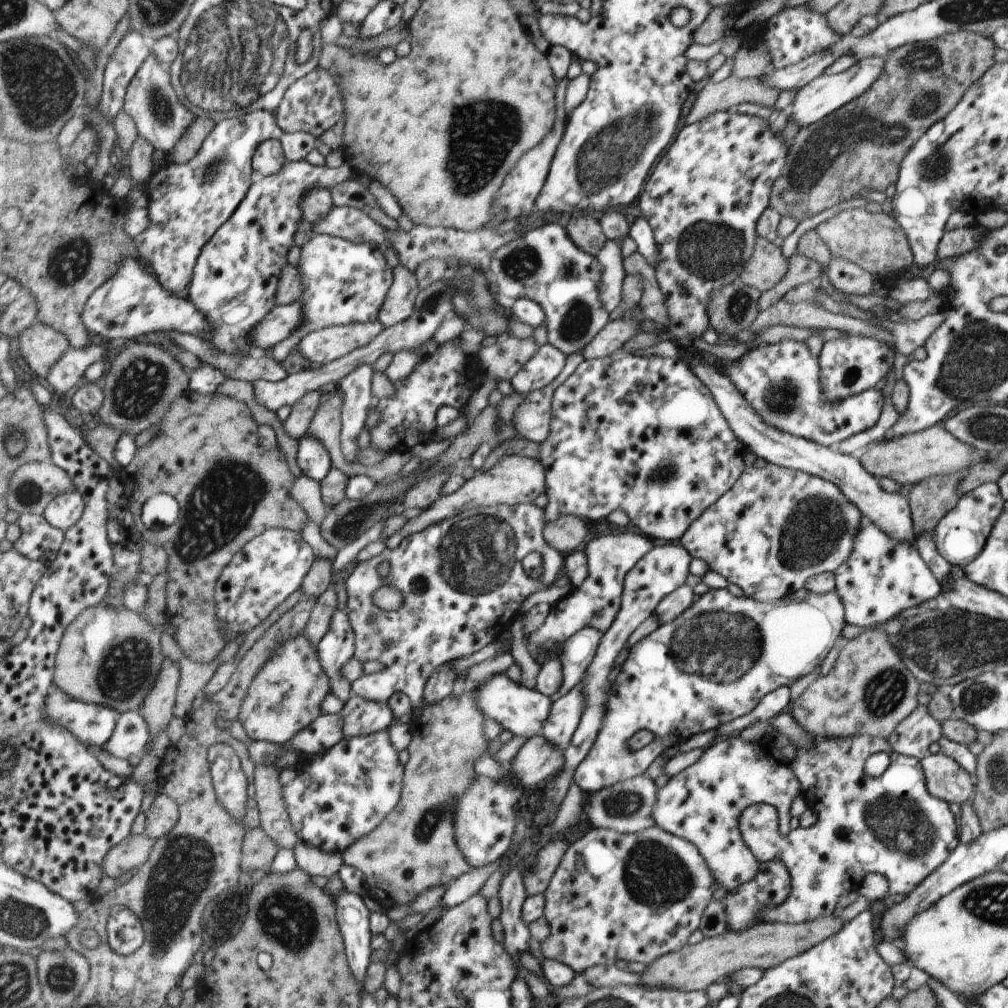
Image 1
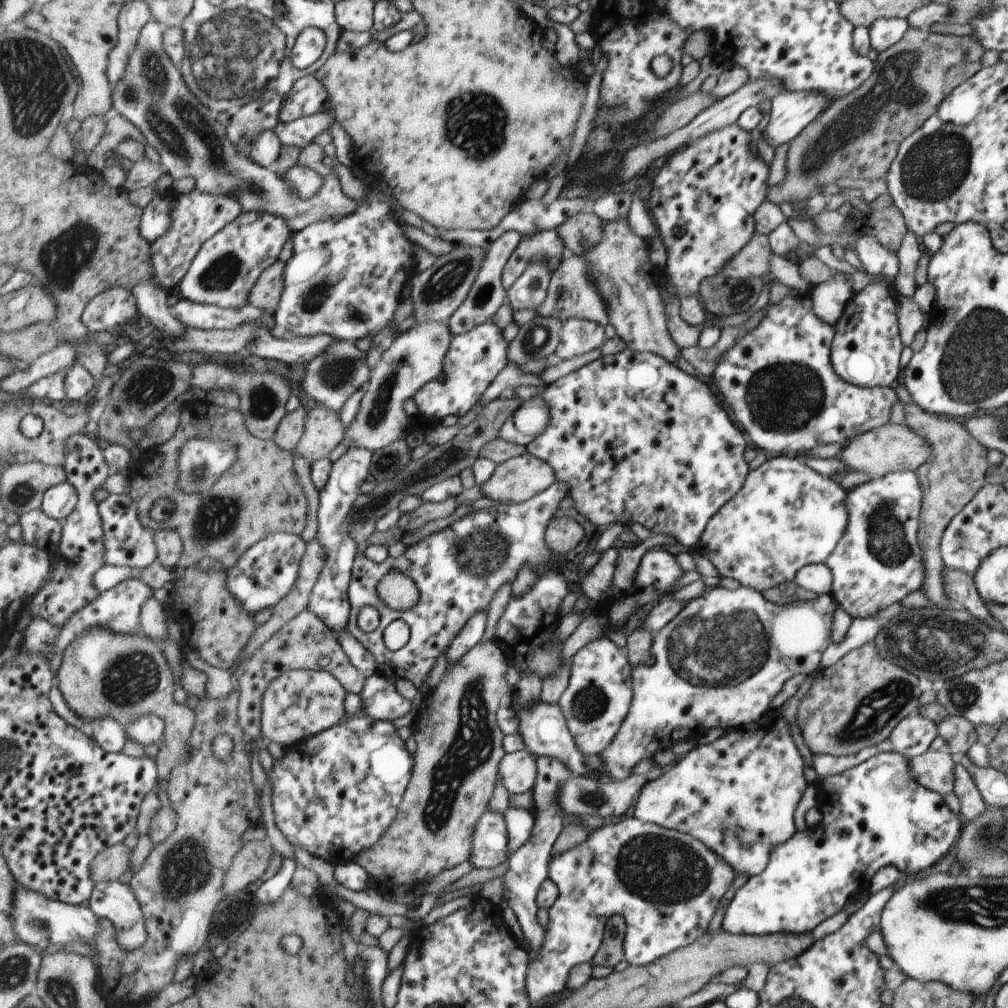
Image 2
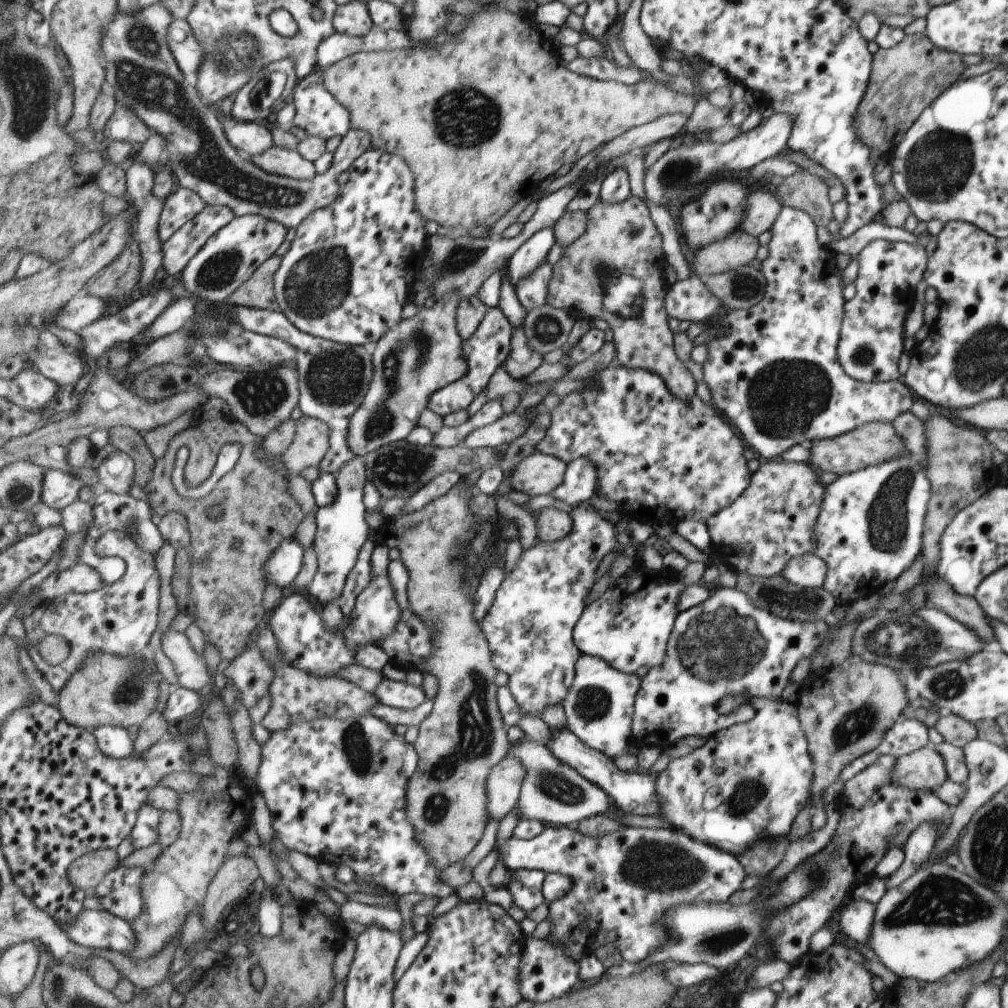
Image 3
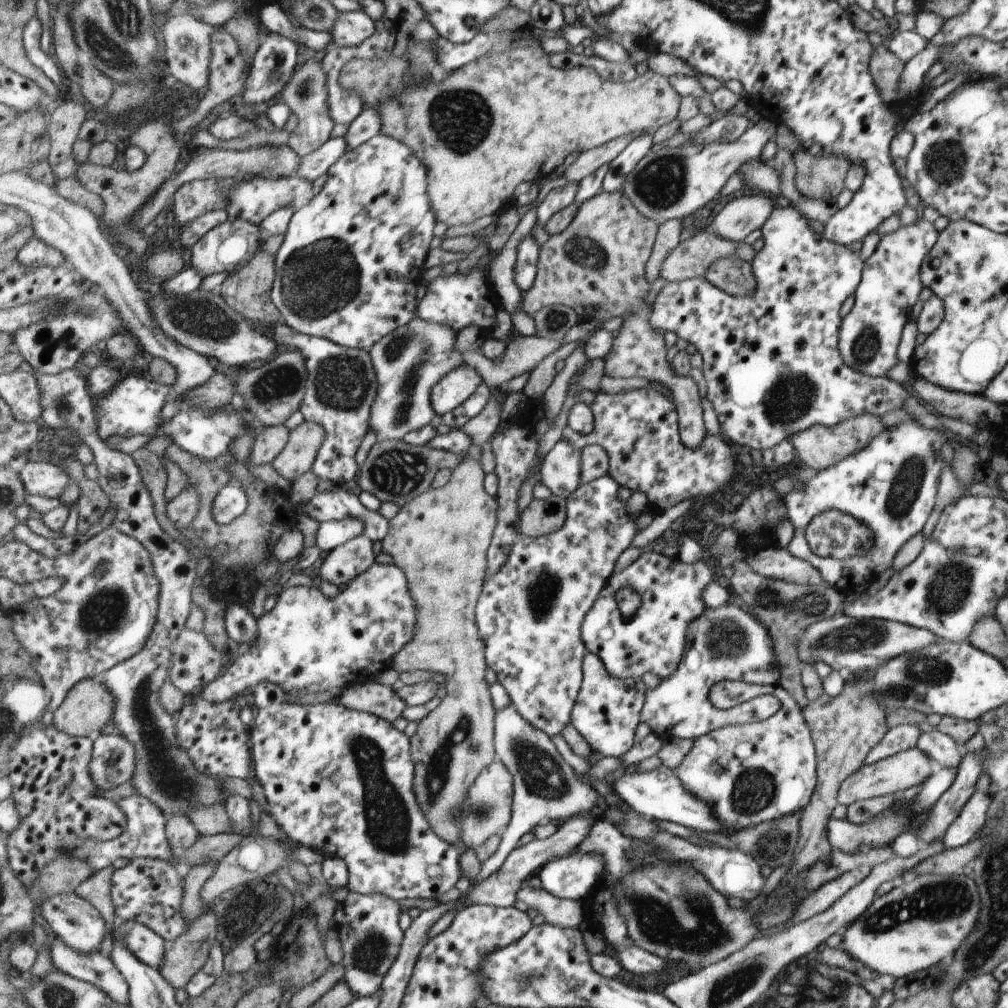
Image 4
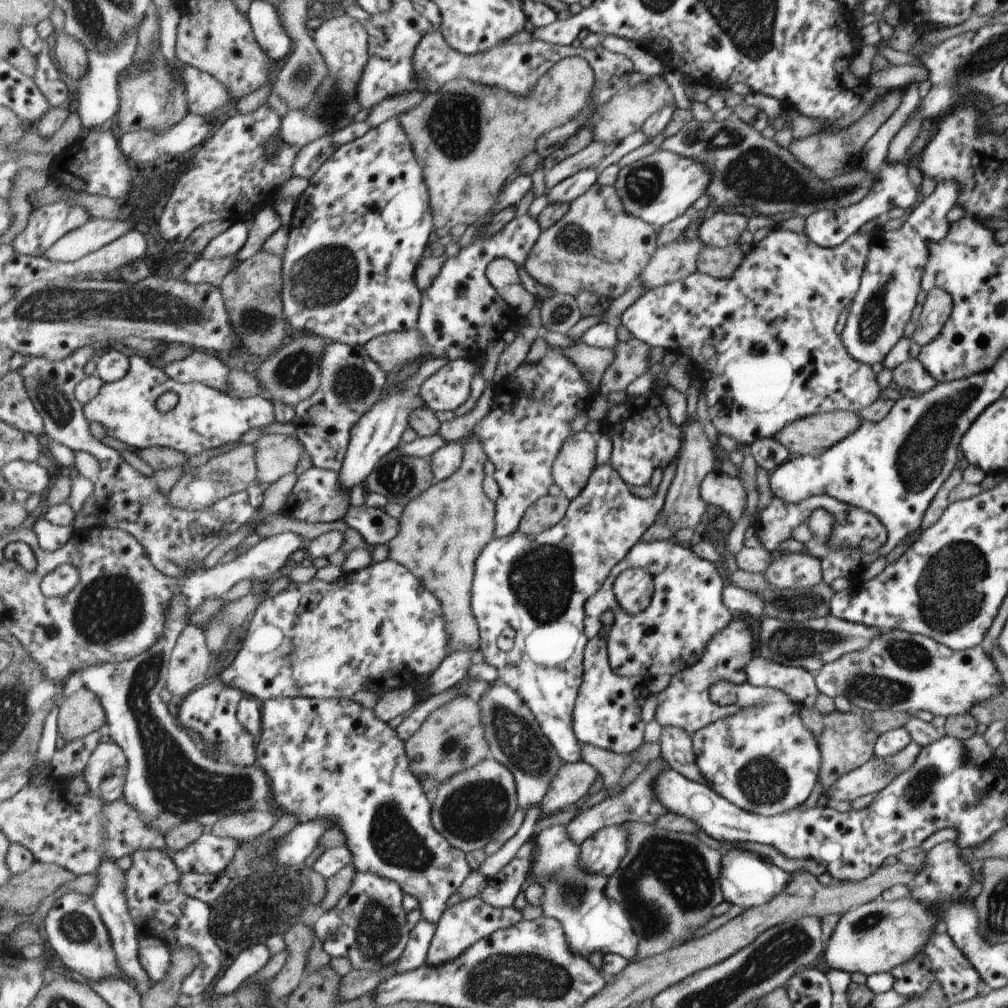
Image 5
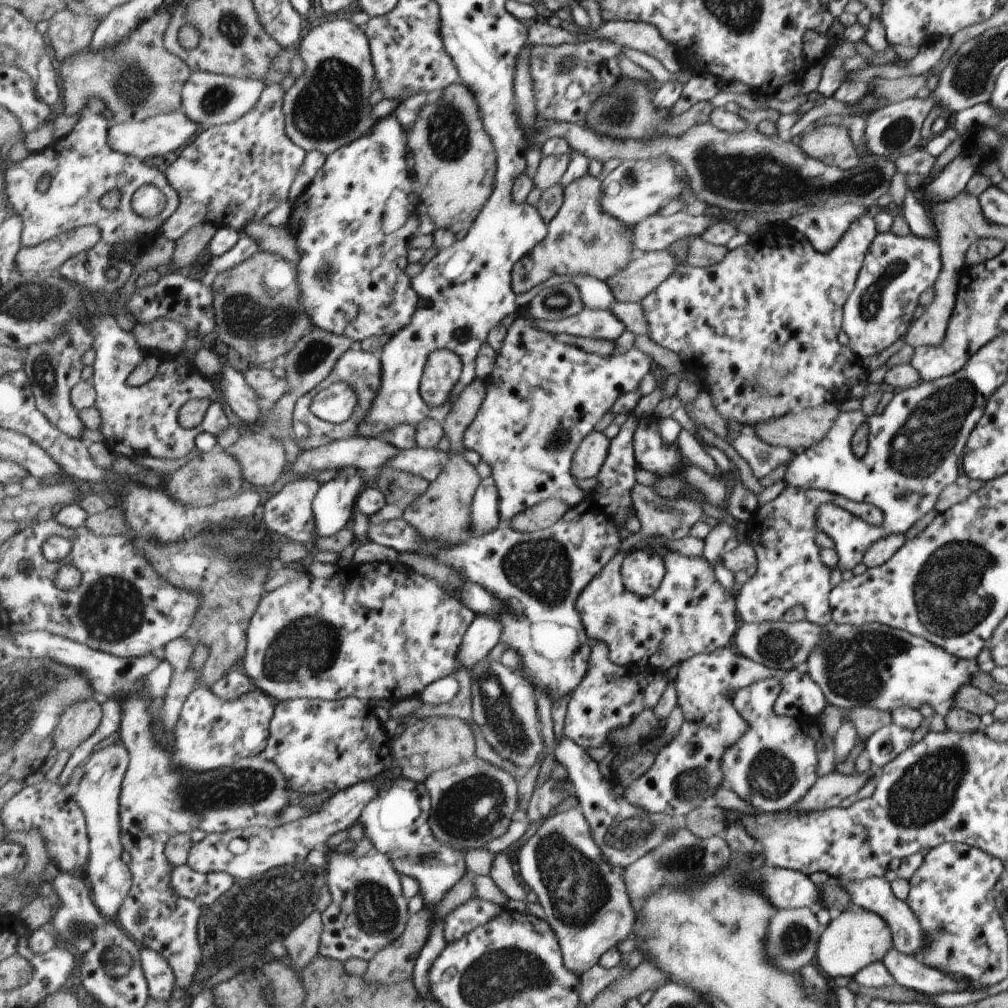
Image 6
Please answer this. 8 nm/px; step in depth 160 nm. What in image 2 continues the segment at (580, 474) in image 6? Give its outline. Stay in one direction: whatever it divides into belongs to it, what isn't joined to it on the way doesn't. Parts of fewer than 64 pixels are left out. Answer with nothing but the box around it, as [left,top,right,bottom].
[481,452,556,503]

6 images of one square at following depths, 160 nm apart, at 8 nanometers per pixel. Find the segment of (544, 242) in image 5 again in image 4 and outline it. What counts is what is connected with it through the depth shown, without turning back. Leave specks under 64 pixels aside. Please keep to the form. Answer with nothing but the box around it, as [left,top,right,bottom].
[522,192,706,449]

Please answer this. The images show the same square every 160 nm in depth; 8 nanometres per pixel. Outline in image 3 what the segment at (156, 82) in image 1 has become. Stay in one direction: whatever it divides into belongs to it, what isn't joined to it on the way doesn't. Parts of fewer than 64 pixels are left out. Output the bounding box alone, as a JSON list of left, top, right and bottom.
[102,2,372,229]

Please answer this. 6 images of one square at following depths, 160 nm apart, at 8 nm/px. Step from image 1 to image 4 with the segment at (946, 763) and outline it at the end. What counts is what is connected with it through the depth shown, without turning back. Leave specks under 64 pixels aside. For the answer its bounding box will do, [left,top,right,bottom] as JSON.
[837,746,933,806]

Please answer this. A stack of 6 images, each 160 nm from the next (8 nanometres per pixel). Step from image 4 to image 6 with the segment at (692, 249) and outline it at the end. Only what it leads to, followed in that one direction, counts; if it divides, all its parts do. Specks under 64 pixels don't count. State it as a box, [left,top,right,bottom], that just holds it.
[607,249,678,303]

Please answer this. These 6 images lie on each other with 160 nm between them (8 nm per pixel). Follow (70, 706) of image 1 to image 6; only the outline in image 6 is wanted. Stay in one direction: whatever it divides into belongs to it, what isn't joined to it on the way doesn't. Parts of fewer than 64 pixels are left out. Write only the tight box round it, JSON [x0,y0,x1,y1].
[75,742,132,918]

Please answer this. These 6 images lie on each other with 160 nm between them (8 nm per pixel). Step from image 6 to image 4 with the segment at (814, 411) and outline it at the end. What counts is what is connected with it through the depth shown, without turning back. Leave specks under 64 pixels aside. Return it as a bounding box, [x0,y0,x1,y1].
[789,414,887,471]

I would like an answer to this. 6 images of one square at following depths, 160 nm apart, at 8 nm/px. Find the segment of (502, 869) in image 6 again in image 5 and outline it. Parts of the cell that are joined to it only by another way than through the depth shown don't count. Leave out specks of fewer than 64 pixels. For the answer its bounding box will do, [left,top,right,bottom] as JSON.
[476,804,541,880]

